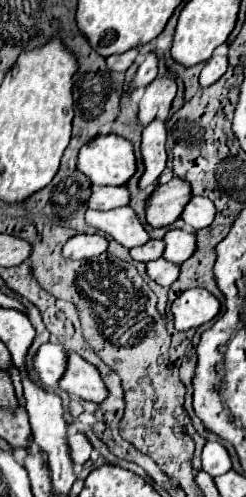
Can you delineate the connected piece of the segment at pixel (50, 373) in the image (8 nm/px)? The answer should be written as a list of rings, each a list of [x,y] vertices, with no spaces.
[[[50,342],[44,344],[34,358],[34,366],[40,376],[40,382],[50,388],[58,386],[60,378],[66,372],[66,360],[68,360],[68,352],[62,344],[50,344]]]

